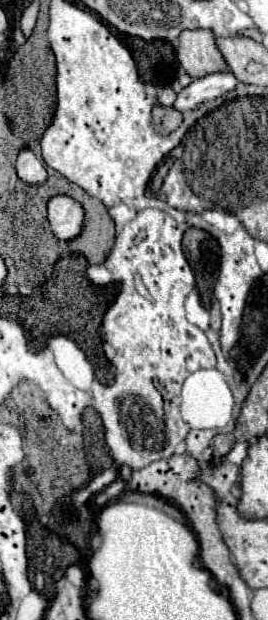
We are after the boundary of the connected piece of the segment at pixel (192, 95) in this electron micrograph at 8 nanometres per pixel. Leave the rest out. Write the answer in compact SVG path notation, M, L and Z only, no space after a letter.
M229 70L225 74L209 74L205 78L195 78L187 88L177 94L173 108L179 112L189 112L203 102L225 96L227 92L235 90L235 86L237 78Z

